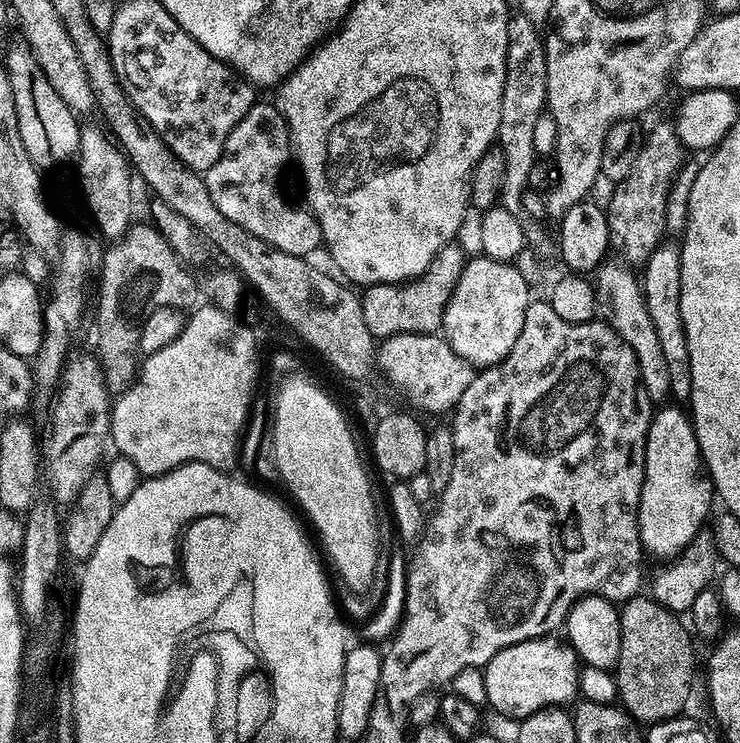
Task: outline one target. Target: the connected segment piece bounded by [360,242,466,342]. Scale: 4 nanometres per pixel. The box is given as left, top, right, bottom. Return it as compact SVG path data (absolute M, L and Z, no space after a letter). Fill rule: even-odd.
M459 243L448 244L432 260L430 266L415 280L402 284L369 284L360 296L362 318L366 318L366 330L377 341L383 342L390 336L422 334L430 336L439 333L444 326L446 306L462 278L466 255Z

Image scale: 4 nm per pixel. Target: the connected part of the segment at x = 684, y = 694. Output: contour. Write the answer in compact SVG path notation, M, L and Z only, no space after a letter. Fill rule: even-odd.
M648 594L623 601L620 608L622 646L614 669L619 703L637 722L651 726L657 720L674 720L688 704L692 692L693 637L684 633L677 617ZM692 639L692 640L691 640Z

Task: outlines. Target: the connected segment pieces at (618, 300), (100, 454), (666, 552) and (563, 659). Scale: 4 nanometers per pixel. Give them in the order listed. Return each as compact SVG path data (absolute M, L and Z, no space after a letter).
M620 258L619 260L612 259L607 259L594 274L599 315L634 350L647 396L654 404L663 403L662 400L670 394L670 370L667 369L666 358L663 357L658 334L654 330L654 324L650 321L649 311L646 310L643 285L637 273L635 276L633 272L635 269L631 265Z
M80 352L77 356L76 353L69 355L64 362L64 371L60 374L56 390L56 405L52 408L52 429L48 432L48 448L46 444L42 452L42 468L46 473L47 483L48 480L52 483L51 499L57 505L72 506L79 501L84 488L91 483L98 469L105 463L104 451L112 444L114 396L100 356L91 356L88 352Z
M661 407L653 415L644 455L644 481L638 510L640 540L645 553L660 558L675 558L682 549L701 535L700 528L709 519L708 511L714 504L712 478L700 457L696 431L689 413L680 408Z
M541 638L518 642L514 646L506 646L490 658L482 671L485 680L487 707L494 712L512 716L518 721L524 720L543 708L554 708L567 705L567 700L575 701L578 696L580 673L578 671L578 657L576 651L567 643L552 640L556 638Z

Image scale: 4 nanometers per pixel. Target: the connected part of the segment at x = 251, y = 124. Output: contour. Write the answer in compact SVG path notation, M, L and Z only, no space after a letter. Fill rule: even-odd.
M257 102L230 132L223 154L203 177L214 206L230 222L238 222L242 230L250 230L250 234L286 254L308 258L316 247L321 247L320 227L307 207L295 208L280 189L288 160L290 164L290 137L284 115L275 103Z

